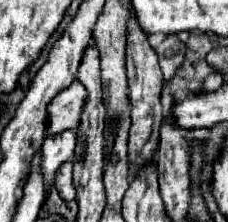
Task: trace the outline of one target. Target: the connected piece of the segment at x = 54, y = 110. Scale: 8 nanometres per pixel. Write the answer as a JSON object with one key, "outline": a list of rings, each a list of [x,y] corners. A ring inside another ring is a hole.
{"outline":[[[74,80],[66,90],[62,90],[48,104],[46,134],[60,134],[64,130],[74,130],[80,120],[80,112],[86,100],[86,88]]]}

